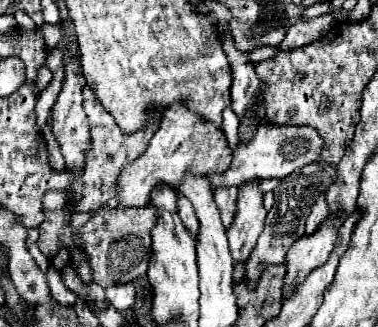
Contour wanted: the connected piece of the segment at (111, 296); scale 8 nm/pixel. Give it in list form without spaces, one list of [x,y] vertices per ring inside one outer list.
[[[124,283],[124,285],[114,285],[106,289],[106,299],[110,301],[110,305],[118,311],[128,311],[134,305],[134,285],[132,283]]]

